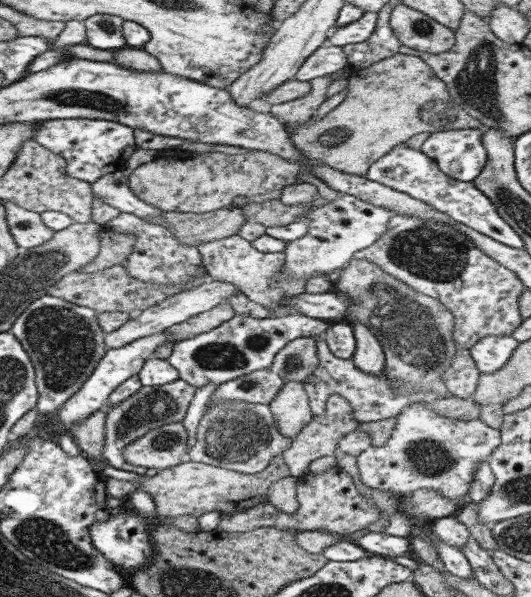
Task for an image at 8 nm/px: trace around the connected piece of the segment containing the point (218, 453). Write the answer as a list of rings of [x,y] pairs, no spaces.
[[[217,401],[208,407],[196,433],[196,444],[187,459],[242,474],[260,474],[278,455],[292,447],[294,440],[282,436],[269,404]]]

